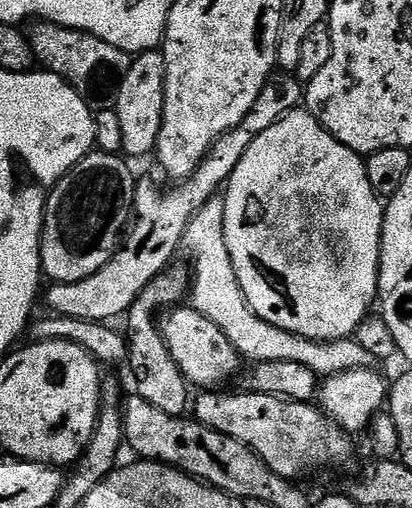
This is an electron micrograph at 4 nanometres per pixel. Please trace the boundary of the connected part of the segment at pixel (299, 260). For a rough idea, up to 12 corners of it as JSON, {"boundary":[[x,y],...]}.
{"boundary":[[298,108],[224,187],[249,307],[315,342],[379,298],[365,158]]}

